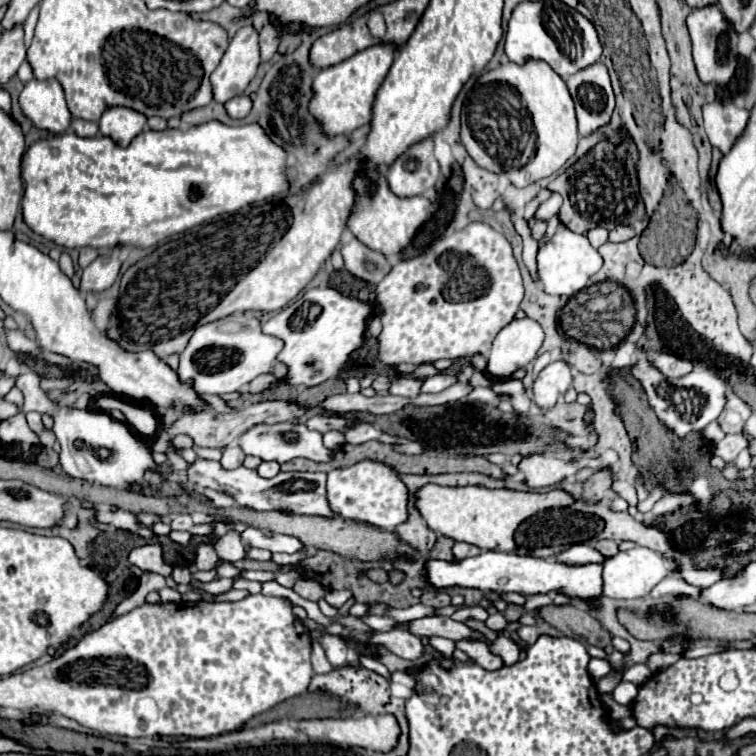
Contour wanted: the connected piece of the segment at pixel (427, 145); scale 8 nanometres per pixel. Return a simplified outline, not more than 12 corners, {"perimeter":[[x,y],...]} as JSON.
{"perimeter":[[433,141],[407,149],[389,169],[397,197],[433,187],[439,163]]}

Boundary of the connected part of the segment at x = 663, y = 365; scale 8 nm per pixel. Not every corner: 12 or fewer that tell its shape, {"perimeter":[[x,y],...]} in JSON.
{"perimeter":[[645,353],[667,379],[685,377],[693,363],[671,353]]}

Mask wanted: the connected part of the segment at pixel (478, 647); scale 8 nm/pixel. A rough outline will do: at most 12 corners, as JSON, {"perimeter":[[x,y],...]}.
{"perimeter":[[455,641],[483,669],[499,669],[503,661],[489,653],[485,641]]}

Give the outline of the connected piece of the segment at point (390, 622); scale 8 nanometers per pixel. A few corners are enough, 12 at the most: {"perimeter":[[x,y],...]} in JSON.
{"perimeter":[[381,615],[359,617],[379,633],[401,629],[405,623]]}

